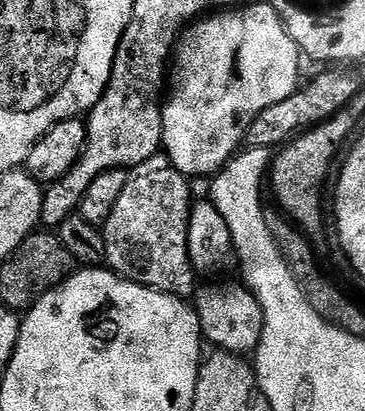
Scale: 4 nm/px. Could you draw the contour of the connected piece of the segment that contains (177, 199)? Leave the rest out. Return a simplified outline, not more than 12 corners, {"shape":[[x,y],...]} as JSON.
{"shape":[[165,154],[129,169],[101,225],[106,264],[195,295],[191,181]]}

